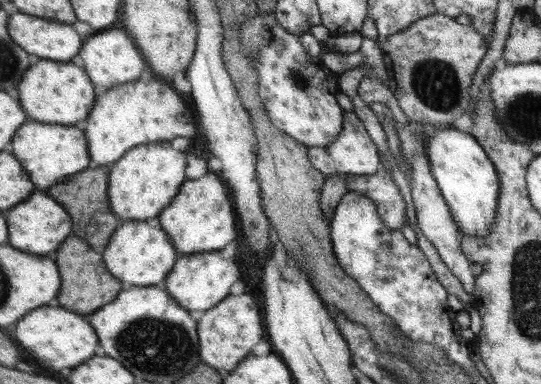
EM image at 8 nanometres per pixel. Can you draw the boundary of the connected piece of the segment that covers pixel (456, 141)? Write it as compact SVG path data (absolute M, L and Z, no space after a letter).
M443 127L428 134L426 153L431 162L431 175L449 206L453 220L457 223L457 230L467 236L485 238L495 224L499 175L483 145L470 132Z

